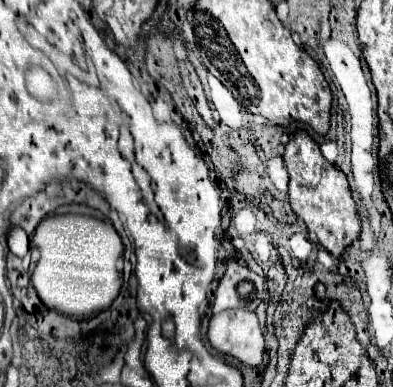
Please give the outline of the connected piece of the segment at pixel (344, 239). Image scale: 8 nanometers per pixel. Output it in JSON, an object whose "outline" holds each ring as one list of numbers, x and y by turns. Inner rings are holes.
{"outline":[[298,130,296,136,286,144,284,164,290,174,288,200,292,210,302,216,318,244,340,258,344,250,354,240,358,240,360,234,360,216,356,212,356,202,352,198,348,178,322,156,318,144,304,130]]}

